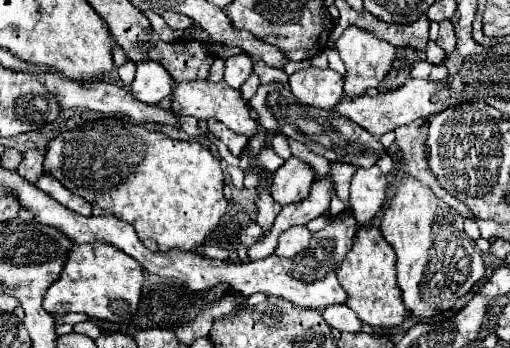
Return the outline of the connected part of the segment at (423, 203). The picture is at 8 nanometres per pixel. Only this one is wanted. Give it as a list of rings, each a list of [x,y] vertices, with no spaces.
[[[406,175],[396,187],[396,195],[384,211],[380,231],[398,255],[398,287],[402,289],[406,309],[414,317],[426,319],[450,309],[458,297],[466,295],[482,279],[482,251],[464,233],[462,221],[464,217],[460,213],[454,213],[454,209],[416,177]]]

